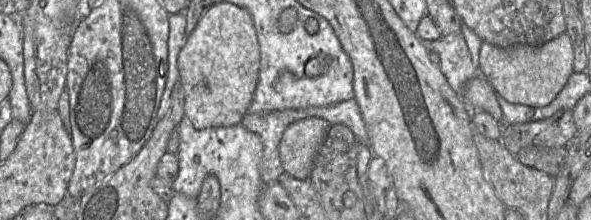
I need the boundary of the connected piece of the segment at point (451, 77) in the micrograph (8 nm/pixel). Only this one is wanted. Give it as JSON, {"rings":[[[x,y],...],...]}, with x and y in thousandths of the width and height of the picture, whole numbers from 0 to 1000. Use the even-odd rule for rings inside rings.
{"rings":[[[782,100],[780,141],[775,150],[746,164],[739,182],[712,182],[723,232],[734,232],[745,255],[745,314],[765,405],[782,441],[787,386],[809,323],[812,223],[816,182],[809,159]]]}

